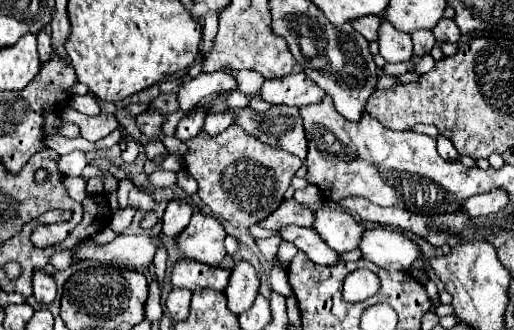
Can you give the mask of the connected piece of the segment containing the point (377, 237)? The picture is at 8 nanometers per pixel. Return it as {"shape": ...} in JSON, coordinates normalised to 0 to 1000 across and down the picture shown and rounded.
{"shape":[[[757,691],[714,697],[698,758],[706,782],[730,794],[733,806],[749,818],[780,818],[780,824],[796,824],[823,776],[815,739],[788,721],[780,703]]]}

